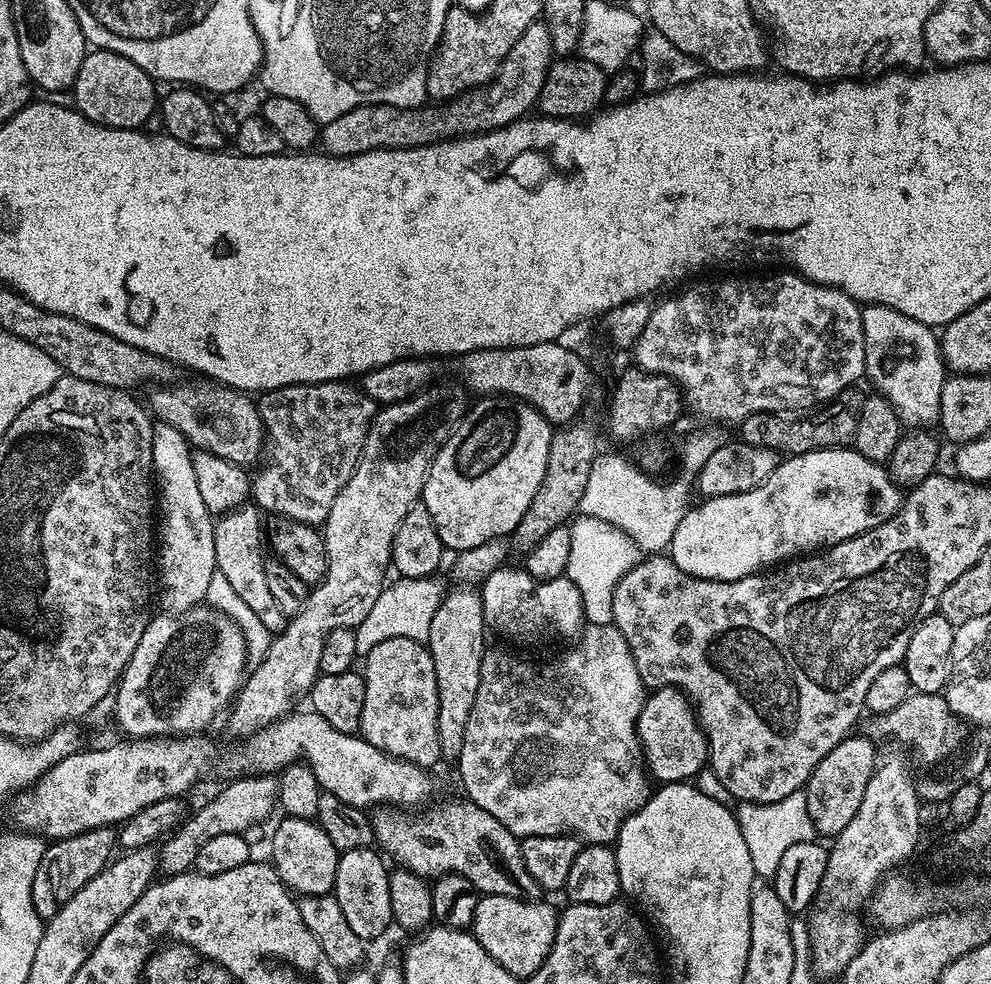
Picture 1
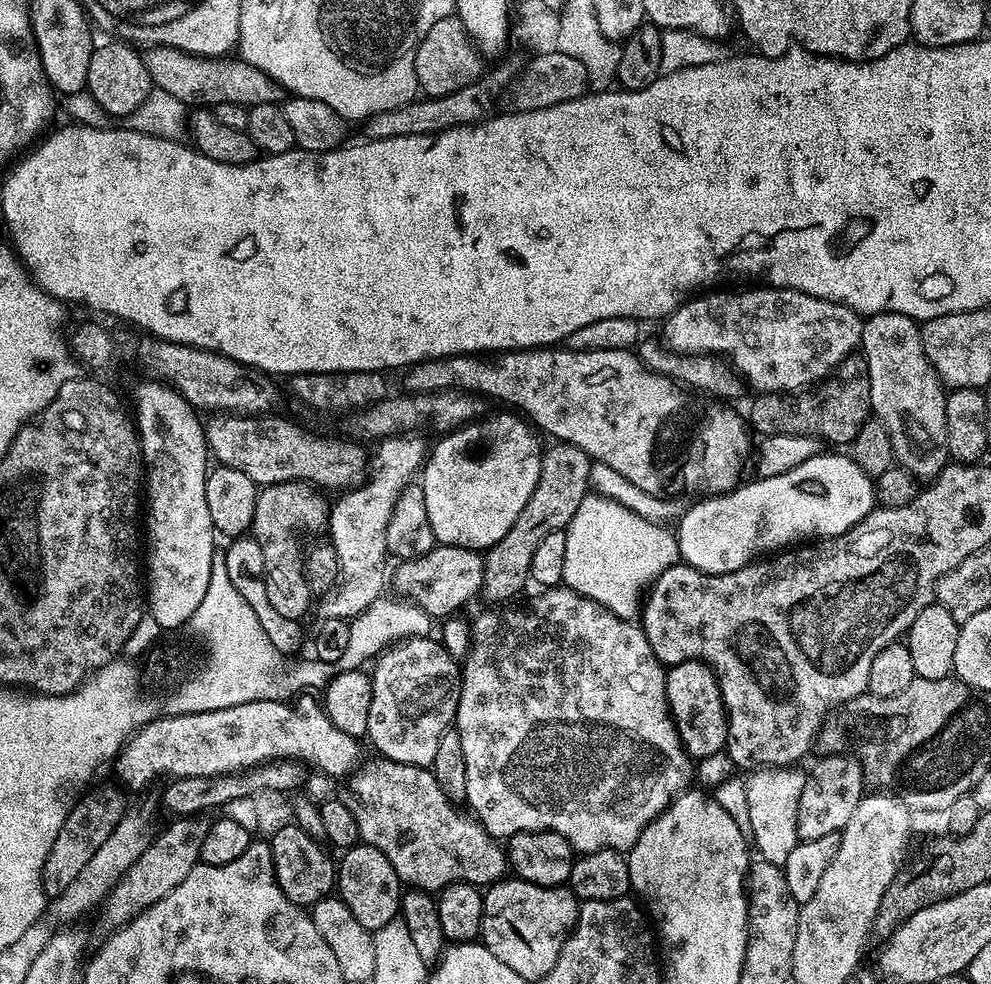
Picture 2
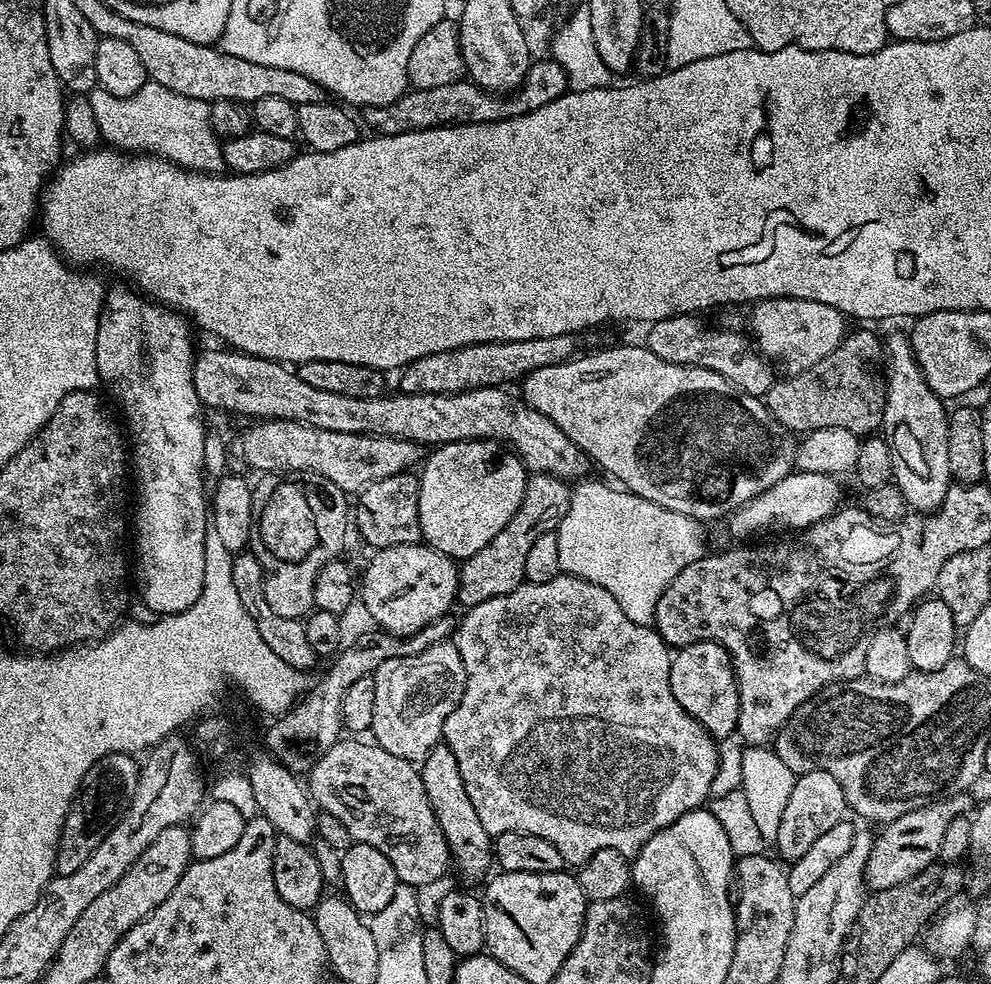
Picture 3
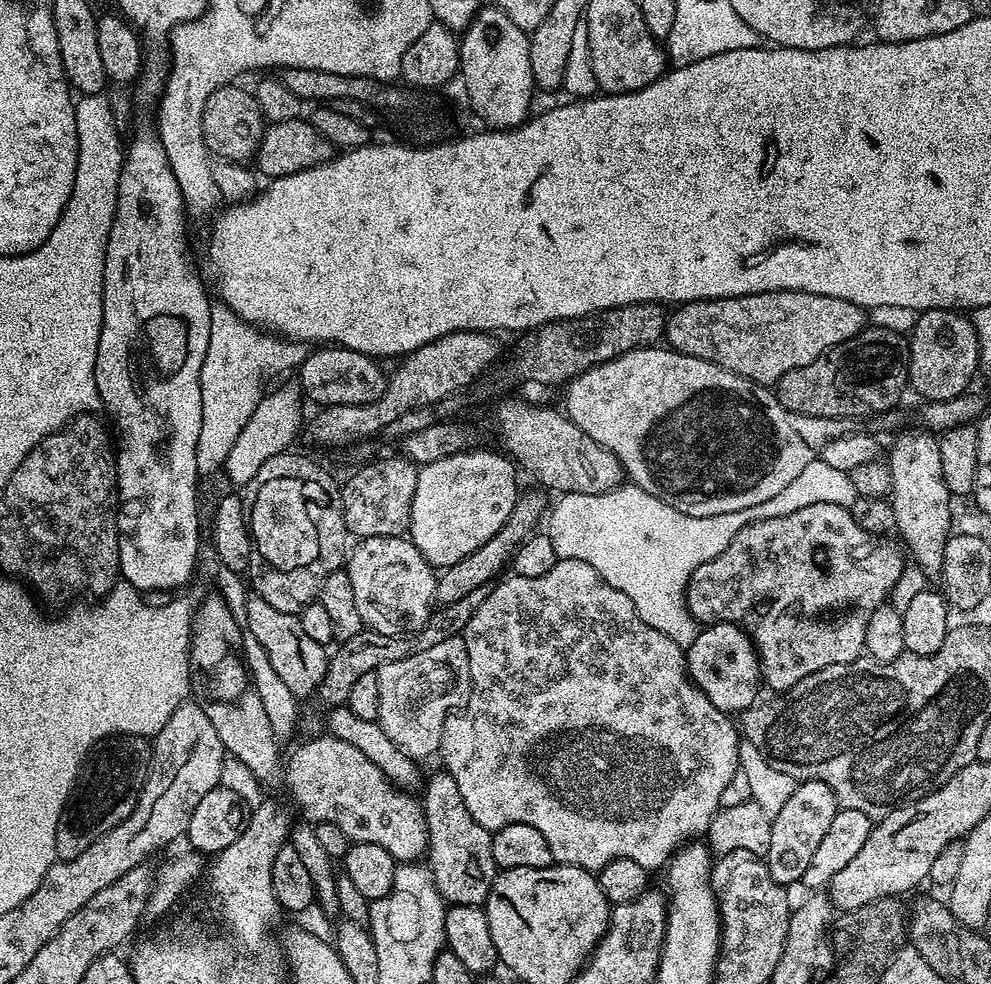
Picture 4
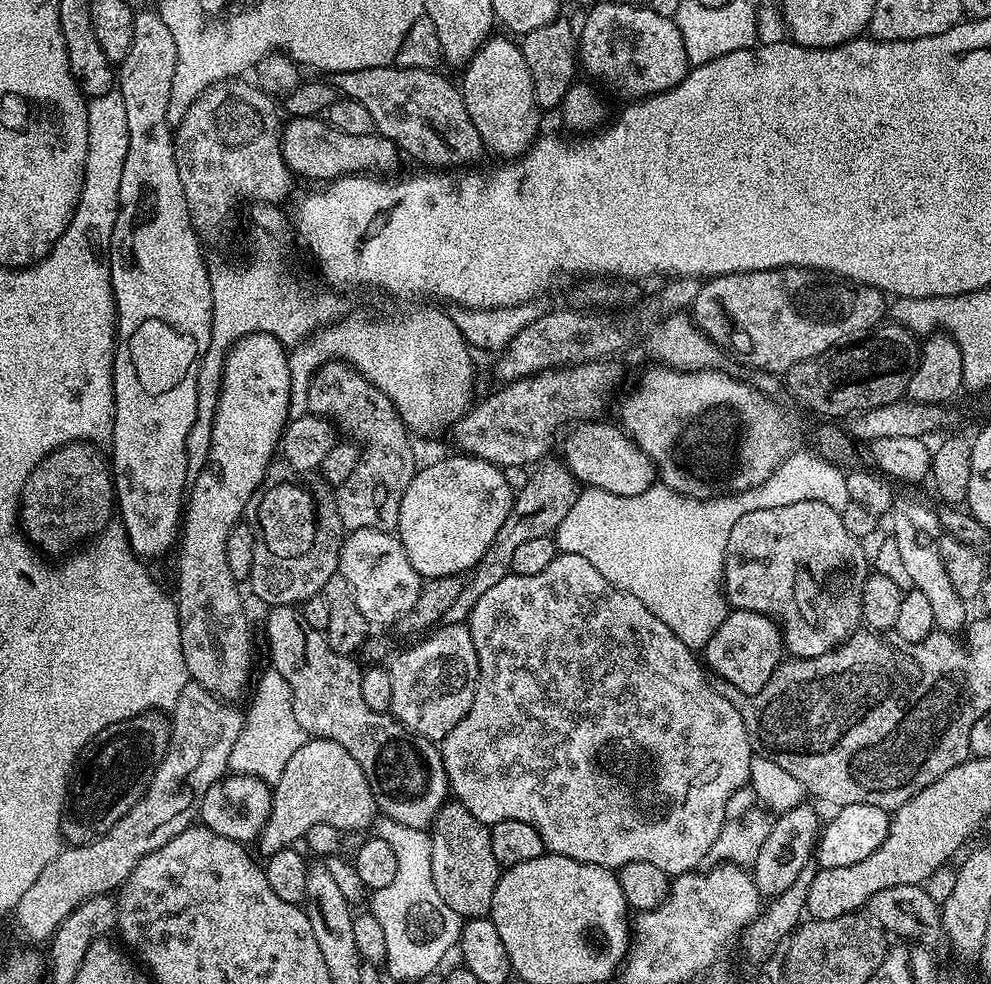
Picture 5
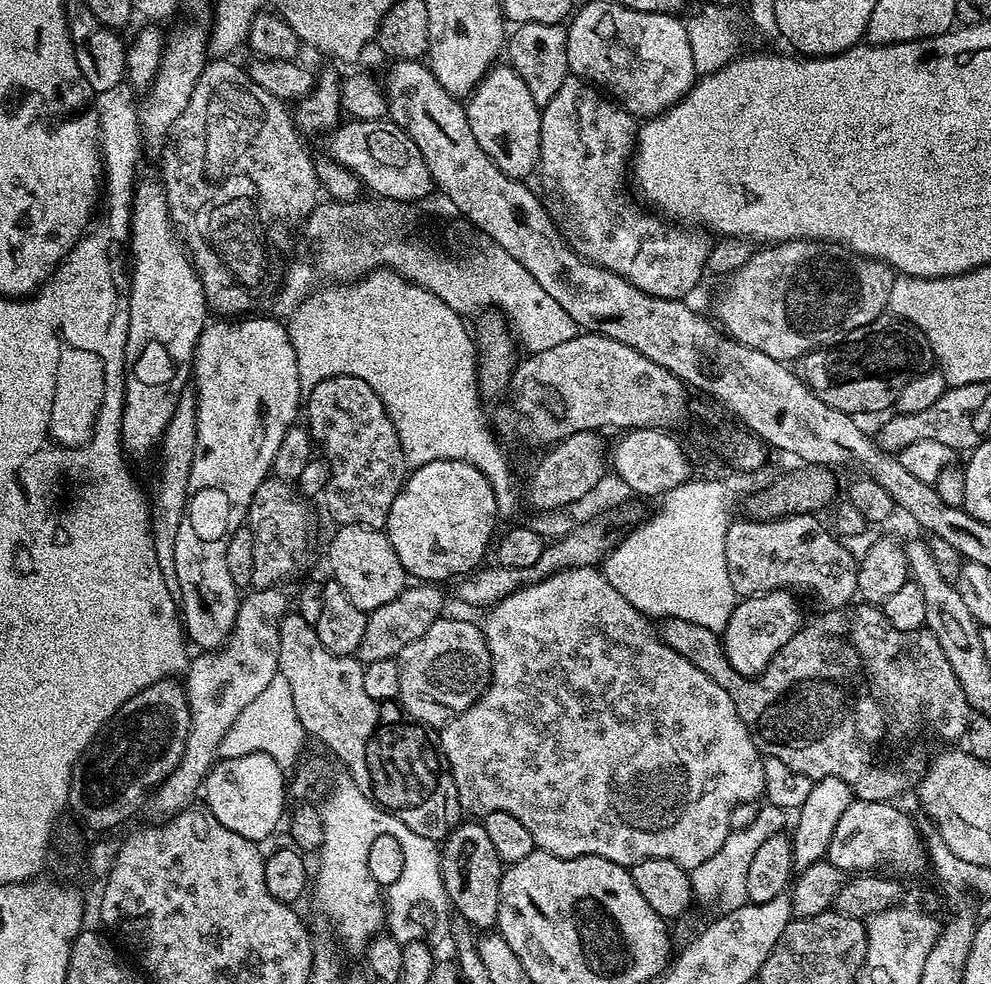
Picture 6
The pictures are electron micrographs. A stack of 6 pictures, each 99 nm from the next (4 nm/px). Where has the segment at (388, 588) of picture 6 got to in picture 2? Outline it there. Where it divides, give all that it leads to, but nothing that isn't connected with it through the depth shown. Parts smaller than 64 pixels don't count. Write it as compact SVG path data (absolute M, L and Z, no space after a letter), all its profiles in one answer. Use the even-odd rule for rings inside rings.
M449 544L434 546L426 554L413 560L400 560L396 573L391 573L390 584L401 597L415 603L431 618L448 618L456 612L472 595L477 595L484 574L484 558L477 549L455 548Z

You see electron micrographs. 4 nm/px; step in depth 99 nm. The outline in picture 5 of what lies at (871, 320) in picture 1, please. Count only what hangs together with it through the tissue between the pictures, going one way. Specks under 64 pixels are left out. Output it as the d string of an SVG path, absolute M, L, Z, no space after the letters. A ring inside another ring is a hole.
M901 495L892 507L890 521L892 520L892 536L896 539L896 556L908 575L908 584L922 590L925 598L930 598L930 606L934 613L934 622L937 629L942 632L959 633L969 623L969 605L954 590L950 582L950 574L946 574L946 566L942 562L940 549L940 512L932 509L924 500L916 496Z

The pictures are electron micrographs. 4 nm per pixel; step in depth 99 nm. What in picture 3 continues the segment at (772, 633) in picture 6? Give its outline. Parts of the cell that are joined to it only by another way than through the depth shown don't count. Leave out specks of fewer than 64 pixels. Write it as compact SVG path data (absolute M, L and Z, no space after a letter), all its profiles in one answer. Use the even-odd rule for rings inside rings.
M703 640L687 644L673 655L670 666L670 690L674 698L678 698L678 706L686 710L705 730L717 741L723 742L728 735L736 732L738 722L738 710L740 699L738 698L738 686L736 685L736 670L732 666L732 657L721 644L715 644L712 640Z

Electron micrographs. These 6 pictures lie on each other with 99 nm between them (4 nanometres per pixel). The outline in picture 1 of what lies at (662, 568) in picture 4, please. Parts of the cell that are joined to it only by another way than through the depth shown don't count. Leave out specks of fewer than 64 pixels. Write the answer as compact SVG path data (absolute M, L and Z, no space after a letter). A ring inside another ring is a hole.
M581 515L571 521L570 527L570 562L566 575L578 586L578 594L582 594L584 619L588 624L611 624L614 590L624 575L640 563L640 547L625 532L598 518Z

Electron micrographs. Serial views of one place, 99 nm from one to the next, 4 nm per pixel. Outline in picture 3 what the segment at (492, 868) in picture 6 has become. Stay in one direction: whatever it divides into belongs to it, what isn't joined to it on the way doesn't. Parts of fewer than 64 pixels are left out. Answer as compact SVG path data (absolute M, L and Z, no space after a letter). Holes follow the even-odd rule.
M441 742L430 750L419 769L424 793L434 810L438 826L444 831L448 855L454 868L468 880L476 880L484 875L487 877L488 867L491 869L494 864L494 840L474 811L470 794L466 794L466 786L462 786L462 774L458 774L458 762L454 759L454 754L447 744Z

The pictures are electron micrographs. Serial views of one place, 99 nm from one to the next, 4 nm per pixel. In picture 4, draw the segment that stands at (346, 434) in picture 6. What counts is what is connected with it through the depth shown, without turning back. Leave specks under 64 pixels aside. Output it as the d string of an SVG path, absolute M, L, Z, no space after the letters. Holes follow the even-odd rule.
M320 346L309 351L306 362L298 369L298 383L303 395L308 396L316 403L316 406L327 406L330 404L373 404L382 394L388 385L386 372L379 368L377 361L371 356L362 354L358 350L350 350L339 346ZM397 454L389 460L368 464L356 472L342 488L344 517L349 533L356 538L404 536L410 522L414 490L418 486L418 468L411 460Z

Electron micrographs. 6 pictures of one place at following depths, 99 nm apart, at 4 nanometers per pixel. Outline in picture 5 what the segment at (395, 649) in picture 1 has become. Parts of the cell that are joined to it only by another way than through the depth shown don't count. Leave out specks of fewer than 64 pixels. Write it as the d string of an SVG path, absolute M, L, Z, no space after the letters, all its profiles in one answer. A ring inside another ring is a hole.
M441 623L439 627L429 631L420 639L424 638L425 640L418 641L413 648L408 648L405 652L397 651L387 665L391 687L390 712L409 732L423 736L426 740L439 742L450 730L454 730L454 726L458 726L458 722L462 722L466 710L470 710L470 702L474 702L476 679L480 673L478 654L474 650L474 638L470 634L467 623Z

